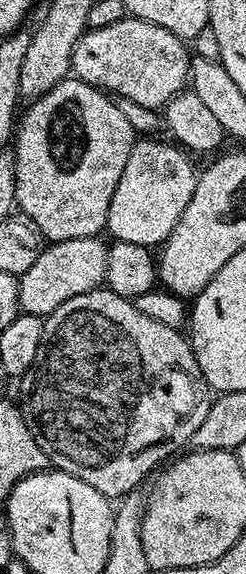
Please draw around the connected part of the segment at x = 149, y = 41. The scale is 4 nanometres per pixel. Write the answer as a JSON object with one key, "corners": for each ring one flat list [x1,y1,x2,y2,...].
{"corners":[[127,17,116,21,116,25,91,27,76,41,76,49,72,53,70,69,73,78,84,81,88,85,113,93,118,99,136,101,136,105,165,108,172,97,176,97,187,86,190,77,191,52,186,52,187,44,180,37,168,33,168,29,160,29,160,25,152,25,143,19]]}

